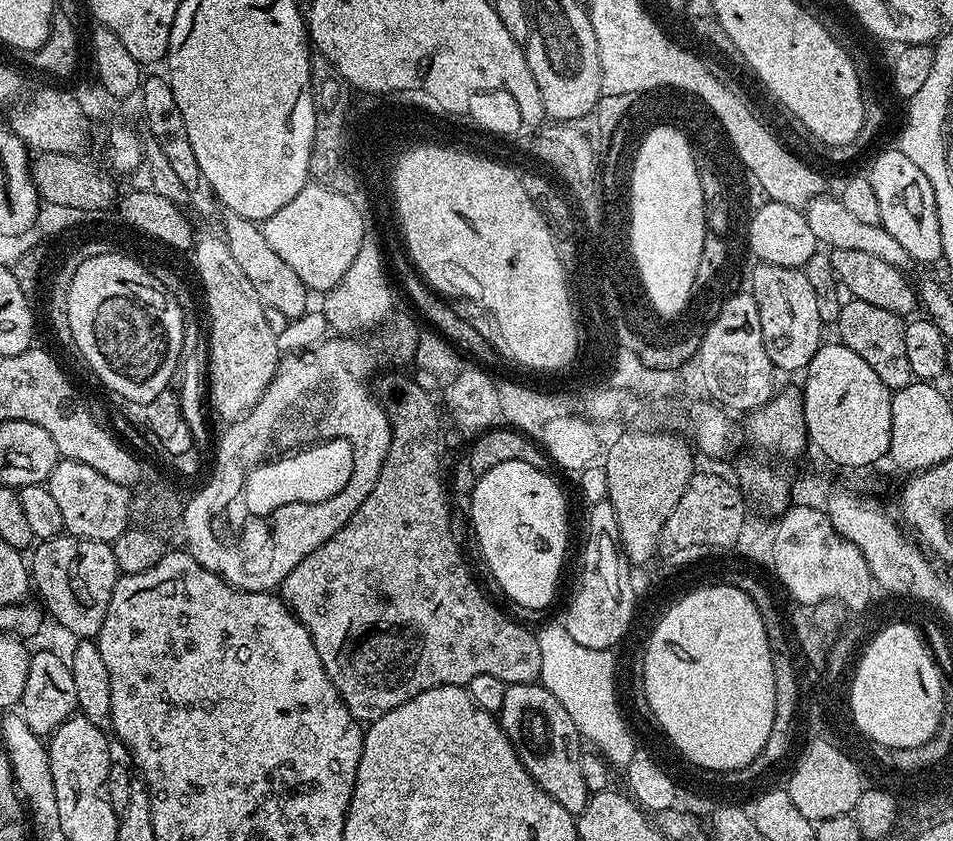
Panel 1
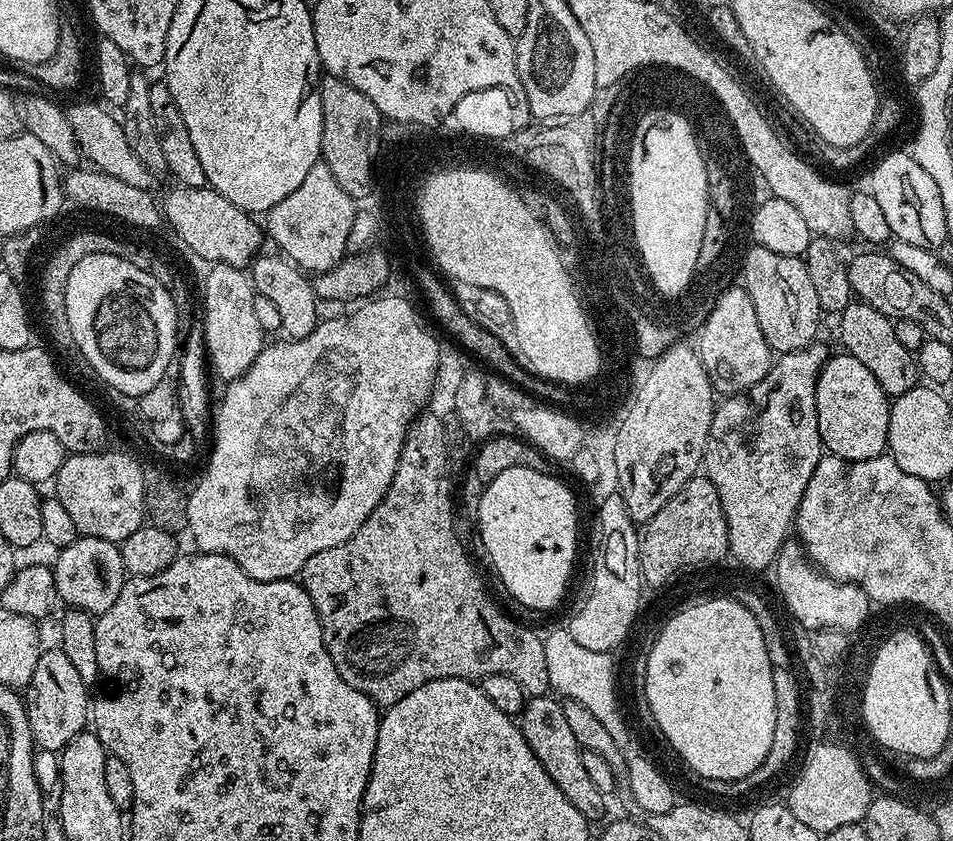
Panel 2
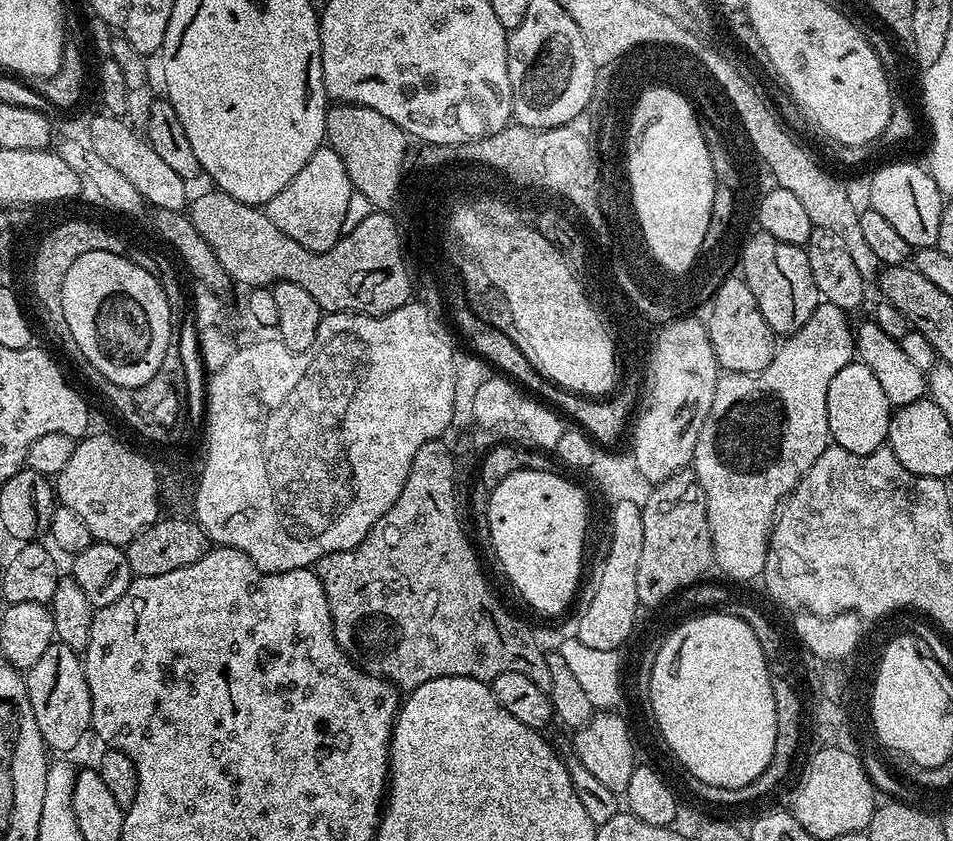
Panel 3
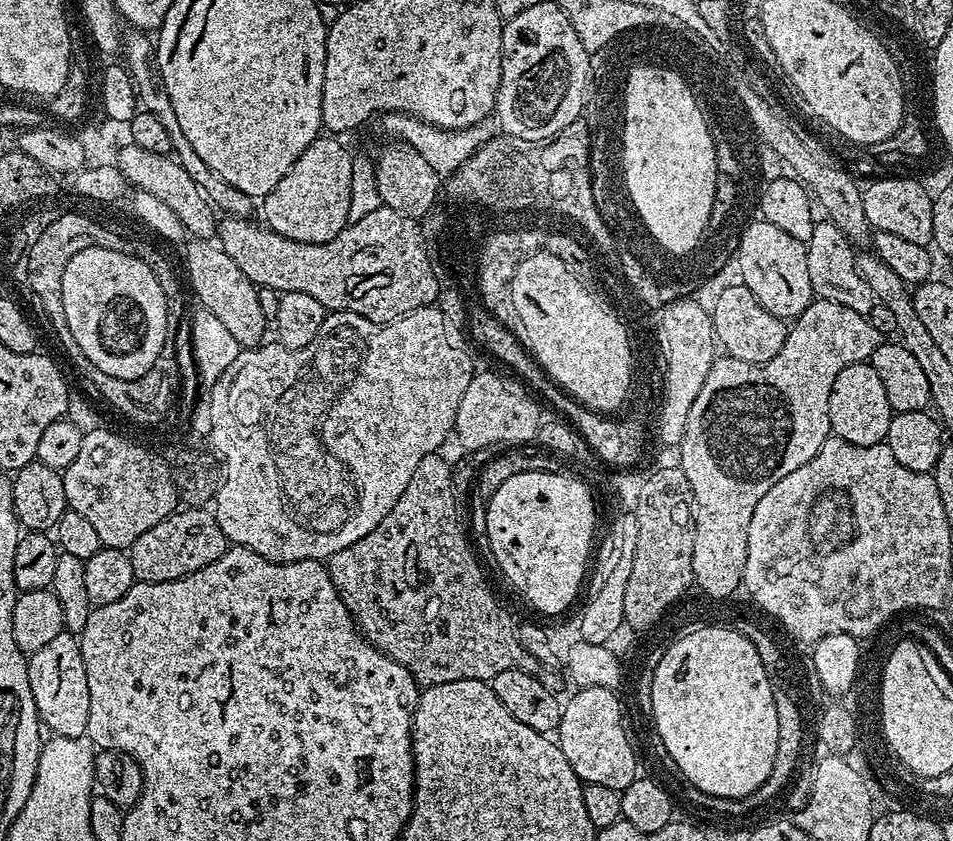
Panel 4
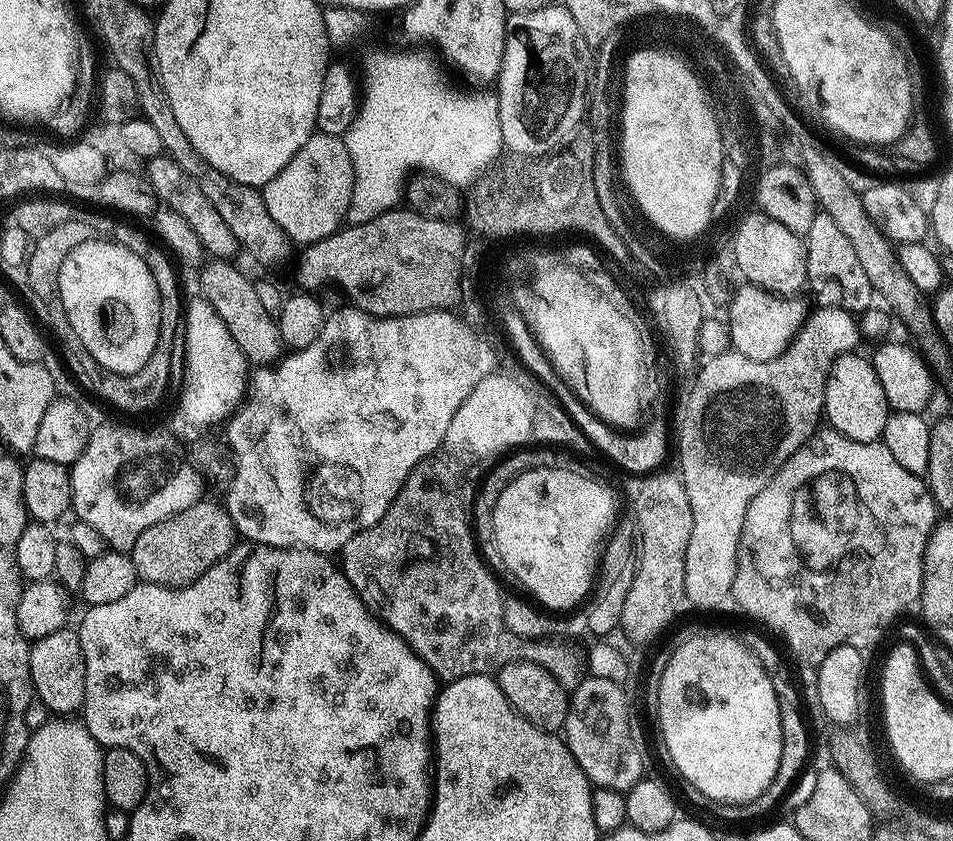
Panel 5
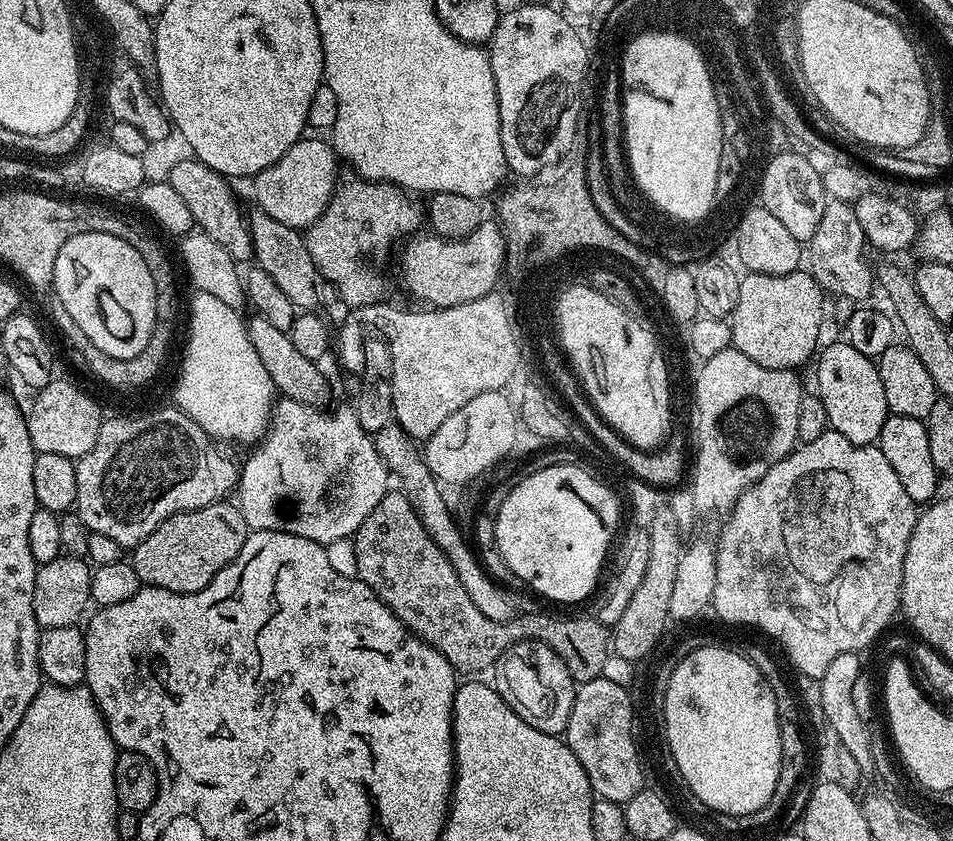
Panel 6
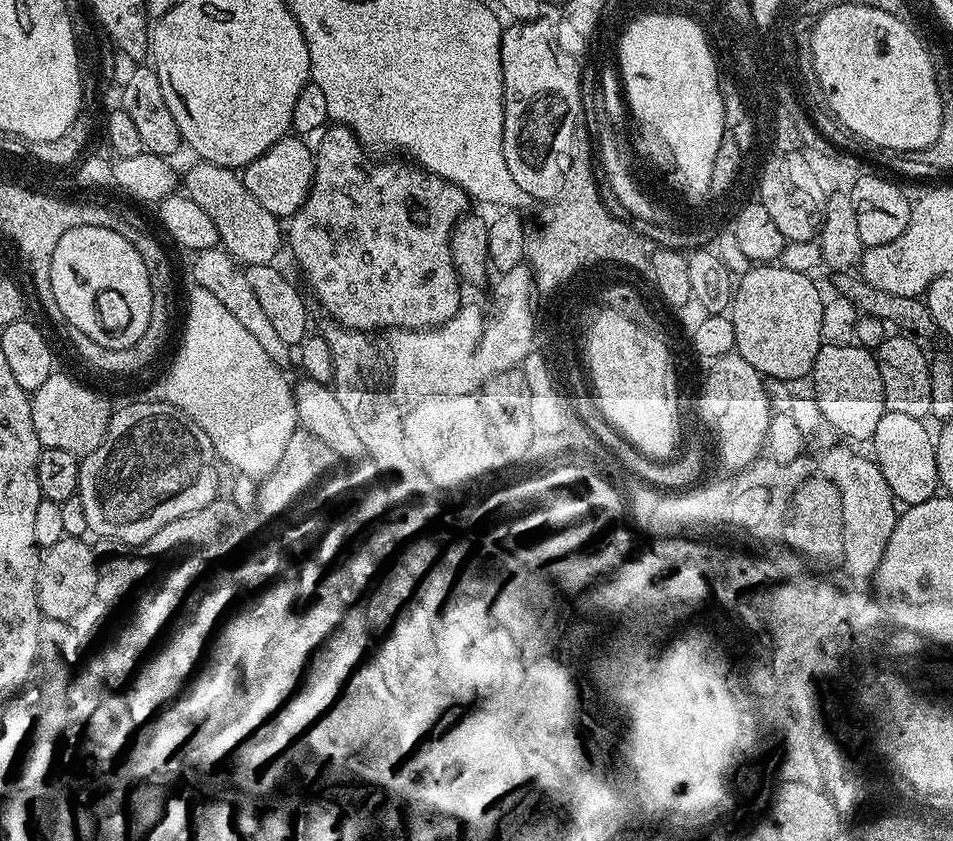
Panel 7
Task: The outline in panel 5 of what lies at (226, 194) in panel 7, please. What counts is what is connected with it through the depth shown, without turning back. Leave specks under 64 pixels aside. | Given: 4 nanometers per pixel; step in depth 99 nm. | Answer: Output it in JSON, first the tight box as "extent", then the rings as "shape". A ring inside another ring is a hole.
{"extent":[146,154,241,261],"shape":[[[161,154],[154,159],[147,161],[146,179],[152,186],[152,191],[155,192],[159,201],[164,203],[164,200],[169,209],[177,212],[182,217],[186,218],[186,224],[198,234],[200,242],[204,246],[204,251],[209,257],[217,260],[231,261],[232,255],[235,252],[241,251],[241,246],[237,242],[234,234],[231,233],[229,226],[226,226],[225,219],[218,214],[218,210],[211,204],[210,199],[206,198],[202,190],[196,185],[195,181],[184,172],[182,166],[167,154]]]}

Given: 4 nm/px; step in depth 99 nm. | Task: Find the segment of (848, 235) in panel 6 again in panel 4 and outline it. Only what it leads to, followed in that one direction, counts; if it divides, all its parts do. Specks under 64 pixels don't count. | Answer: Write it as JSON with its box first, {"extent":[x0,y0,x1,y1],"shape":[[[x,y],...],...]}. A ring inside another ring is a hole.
{"extent":[806,218,874,316],"shape":[[[824,218],[814,226],[814,234],[806,241],[808,253],[806,254],[806,267],[810,269],[810,286],[813,297],[838,302],[838,306],[846,306],[863,316],[868,315],[874,303],[870,286],[862,278],[856,265],[857,249],[847,234]]]}

